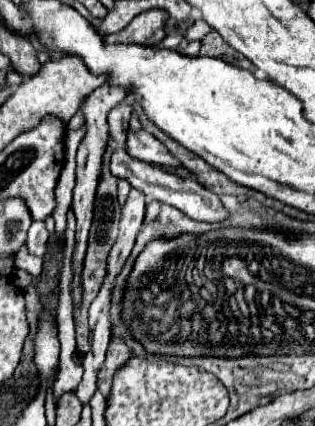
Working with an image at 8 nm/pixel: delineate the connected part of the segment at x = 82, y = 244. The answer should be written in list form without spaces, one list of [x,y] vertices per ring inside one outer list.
[[[98,86],[94,92],[90,92],[80,106],[80,112],[84,114],[84,124],[86,124],[86,134],[78,146],[78,154],[76,154],[76,188],[74,188],[74,200],[72,200],[72,208],[78,220],[76,226],[76,246],[72,252],[72,284],[70,284],[70,294],[74,300],[74,308],[78,308],[78,302],[82,302],[82,266],[84,266],[84,254],[86,254],[86,242],[88,242],[88,230],[90,230],[90,222],[92,222],[92,208],[94,208],[94,194],[96,194],[96,186],[98,186],[98,178],[100,178],[100,168],[102,168],[102,154],[104,148],[108,144],[110,132],[108,132],[108,112],[118,106],[124,98],[126,98],[126,90],[122,88],[114,88],[114,86]]]

